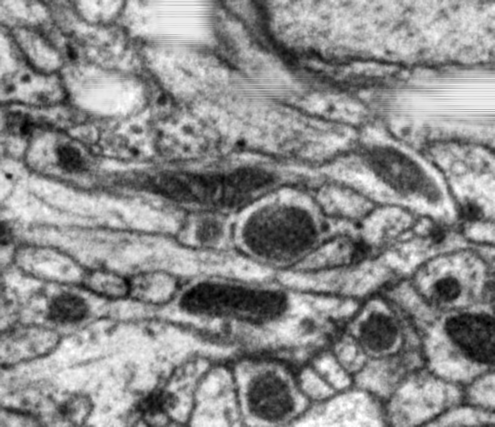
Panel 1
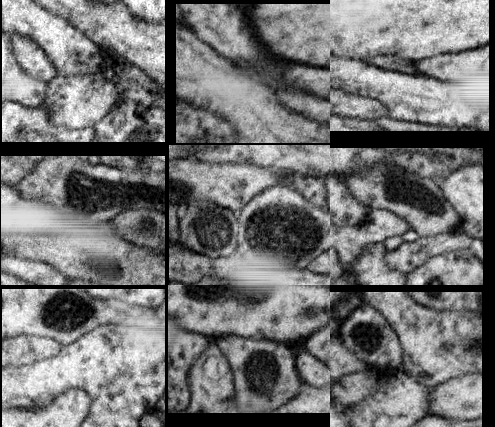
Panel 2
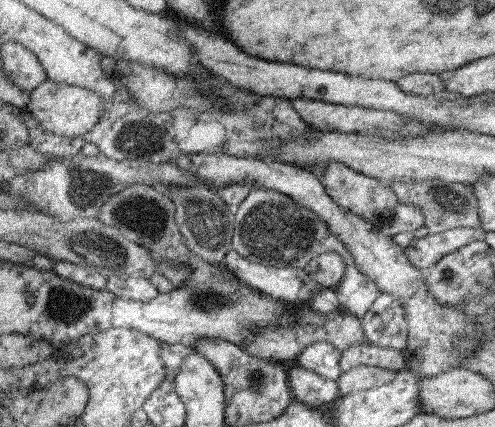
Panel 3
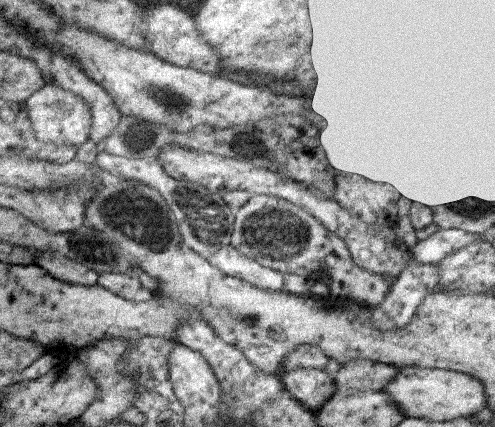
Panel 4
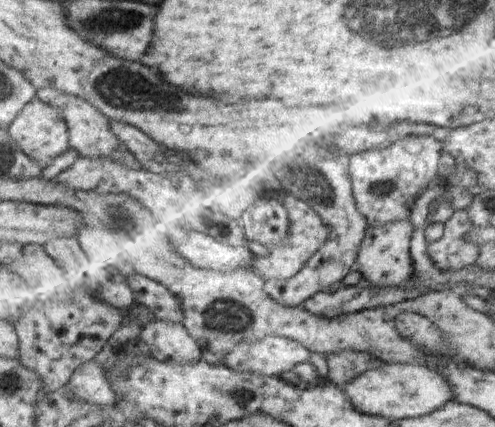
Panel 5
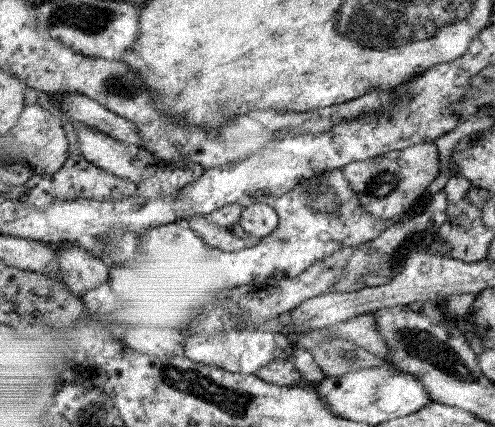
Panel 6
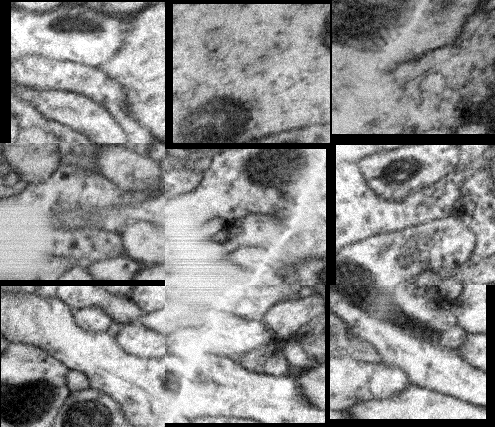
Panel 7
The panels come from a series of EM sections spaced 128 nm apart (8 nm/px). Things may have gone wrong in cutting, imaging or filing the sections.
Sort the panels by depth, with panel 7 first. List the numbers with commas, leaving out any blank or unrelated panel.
7, 6, 5, 4, 3, 2, 1

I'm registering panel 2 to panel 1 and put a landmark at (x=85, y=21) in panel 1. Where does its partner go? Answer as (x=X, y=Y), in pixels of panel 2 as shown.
(x=86, y=20)

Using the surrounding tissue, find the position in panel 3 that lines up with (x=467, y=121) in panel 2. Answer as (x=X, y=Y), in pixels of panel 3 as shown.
(x=473, y=133)

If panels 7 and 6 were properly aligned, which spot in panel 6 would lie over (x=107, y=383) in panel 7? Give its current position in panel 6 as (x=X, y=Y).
(x=110, y=376)

